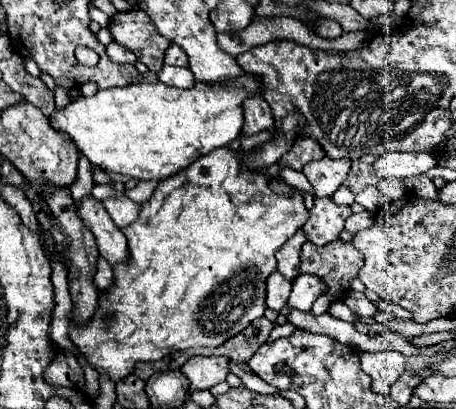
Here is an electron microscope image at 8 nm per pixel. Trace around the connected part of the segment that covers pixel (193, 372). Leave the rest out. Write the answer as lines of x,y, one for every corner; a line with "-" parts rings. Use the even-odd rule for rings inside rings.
194,356
190,358
180,372
188,378
190,386
188,392
196,392
196,390
210,390
214,384
224,382
228,376
228,358
220,358
220,356

